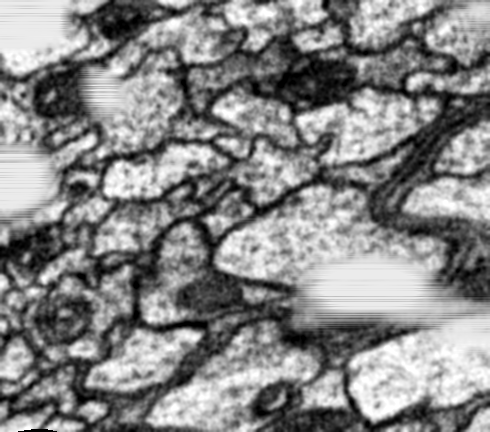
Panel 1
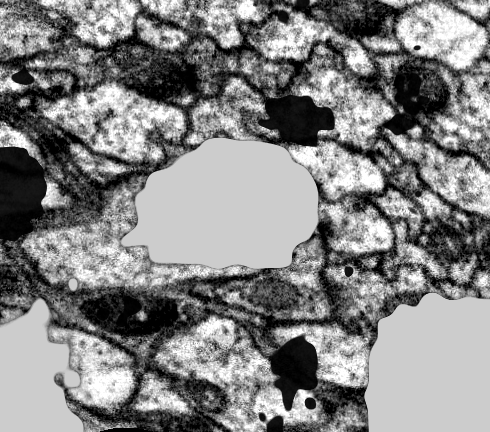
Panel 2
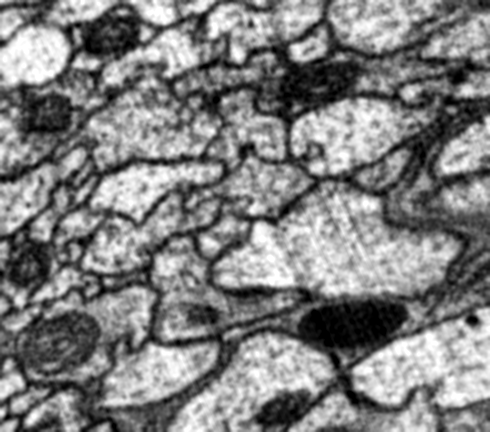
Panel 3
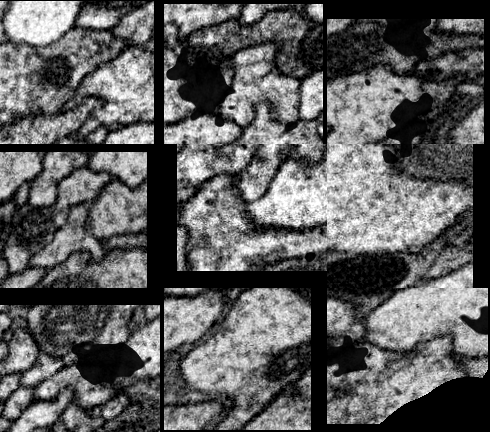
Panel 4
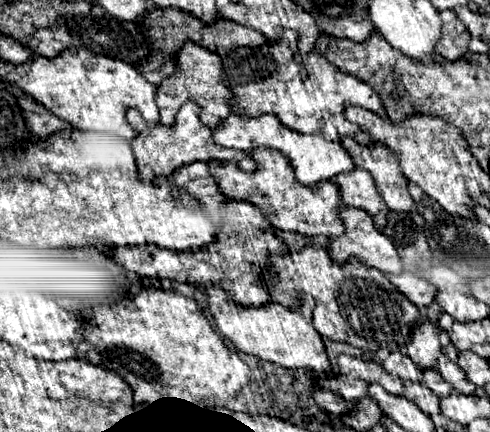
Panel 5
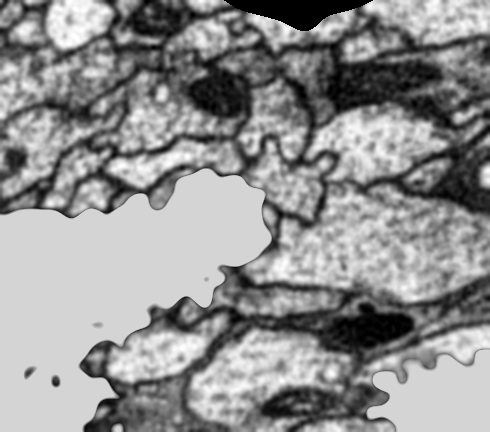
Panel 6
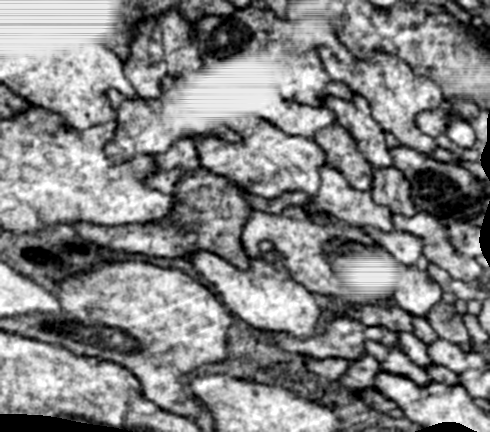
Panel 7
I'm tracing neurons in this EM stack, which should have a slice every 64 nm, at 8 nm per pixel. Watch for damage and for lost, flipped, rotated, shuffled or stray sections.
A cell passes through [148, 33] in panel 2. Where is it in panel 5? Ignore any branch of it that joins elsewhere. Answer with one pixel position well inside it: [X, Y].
[119, 2]

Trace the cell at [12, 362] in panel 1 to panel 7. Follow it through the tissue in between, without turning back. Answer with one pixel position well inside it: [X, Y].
[413, 289]

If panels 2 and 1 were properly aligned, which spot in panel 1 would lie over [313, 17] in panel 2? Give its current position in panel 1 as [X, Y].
[176, 17]

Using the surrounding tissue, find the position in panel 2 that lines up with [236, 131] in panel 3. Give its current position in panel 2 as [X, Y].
[228, 112]

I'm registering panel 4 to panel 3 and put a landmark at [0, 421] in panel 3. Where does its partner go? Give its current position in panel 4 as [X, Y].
[6, 398]

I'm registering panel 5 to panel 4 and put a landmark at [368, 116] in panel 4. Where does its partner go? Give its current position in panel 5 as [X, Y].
[91, 101]

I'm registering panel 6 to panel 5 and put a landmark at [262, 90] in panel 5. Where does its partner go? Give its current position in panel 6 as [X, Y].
[197, 118]

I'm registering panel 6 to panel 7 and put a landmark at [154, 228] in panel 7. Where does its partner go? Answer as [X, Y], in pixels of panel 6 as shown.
[281, 287]

